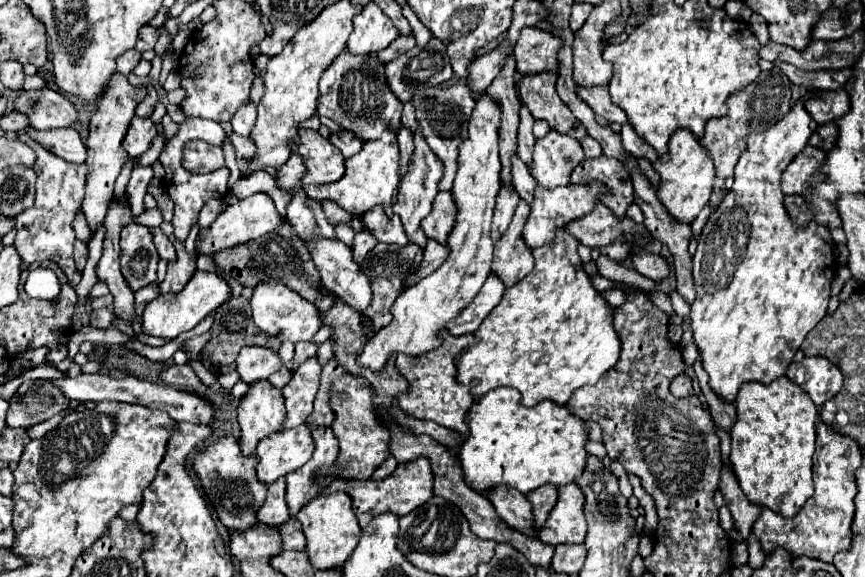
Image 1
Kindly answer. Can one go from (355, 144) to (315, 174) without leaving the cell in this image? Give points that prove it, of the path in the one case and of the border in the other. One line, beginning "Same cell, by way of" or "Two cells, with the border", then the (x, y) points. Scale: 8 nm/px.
Two cells, with the border (328, 138), (328, 140), (330, 140), (330, 142), (336, 148), (338, 148), (338, 150), (340, 150), (342, 156), (345, 159)

